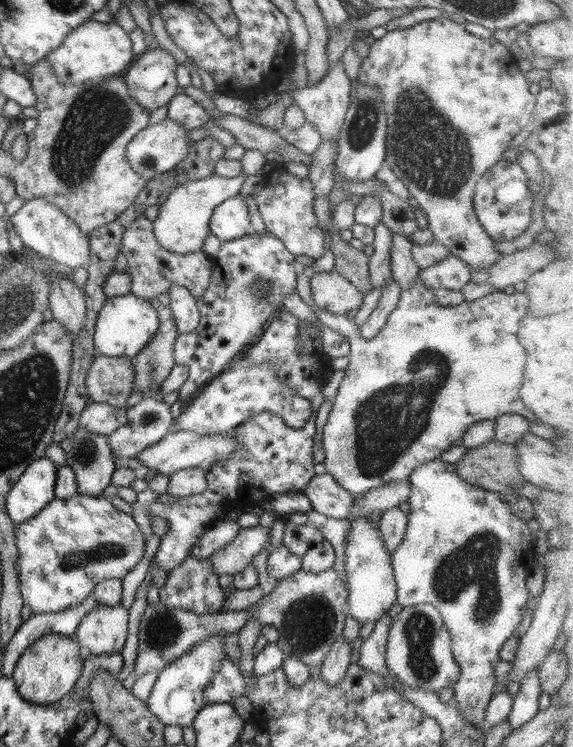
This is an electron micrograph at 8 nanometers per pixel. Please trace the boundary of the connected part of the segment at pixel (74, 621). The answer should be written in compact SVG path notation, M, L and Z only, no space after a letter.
M90 595L88 599L80 601L76 606L70 606L66 610L30 615L12 636L8 646L3 648L2 675L12 677L18 657L24 653L27 646L30 646L42 635L56 633L68 636L68 634L75 633L82 616L100 605L100 601Z

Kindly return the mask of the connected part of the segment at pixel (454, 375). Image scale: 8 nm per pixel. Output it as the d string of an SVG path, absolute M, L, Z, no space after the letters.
M300 268L297 274L296 292L317 315L317 320L344 336L349 343L350 363L333 398L334 406L323 429L322 446L324 465L342 488L356 498L362 498L368 490L392 481L408 479L418 466L440 459L455 440L466 433L476 422L494 421L502 414L520 414L529 422L533 415L521 402L520 389L524 382L524 365L527 353L518 342L518 329L525 316L528 294L523 291L506 294L494 292L457 306L441 306L436 303L433 289L423 286L417 279L411 290L402 291L396 309L389 315L388 323L375 338L367 341L360 336L360 328L354 318L335 316L321 310L313 300L310 277Z

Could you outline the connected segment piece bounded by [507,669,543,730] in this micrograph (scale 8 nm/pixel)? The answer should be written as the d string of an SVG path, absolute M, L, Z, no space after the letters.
M538 669L530 672L526 678L522 678L520 688L513 696L512 710L507 718L513 730L522 728L526 722L530 722L537 715L540 710L539 696L542 693Z

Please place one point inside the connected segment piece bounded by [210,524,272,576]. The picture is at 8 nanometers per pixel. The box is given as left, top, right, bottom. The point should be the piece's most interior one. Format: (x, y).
(250, 541)

